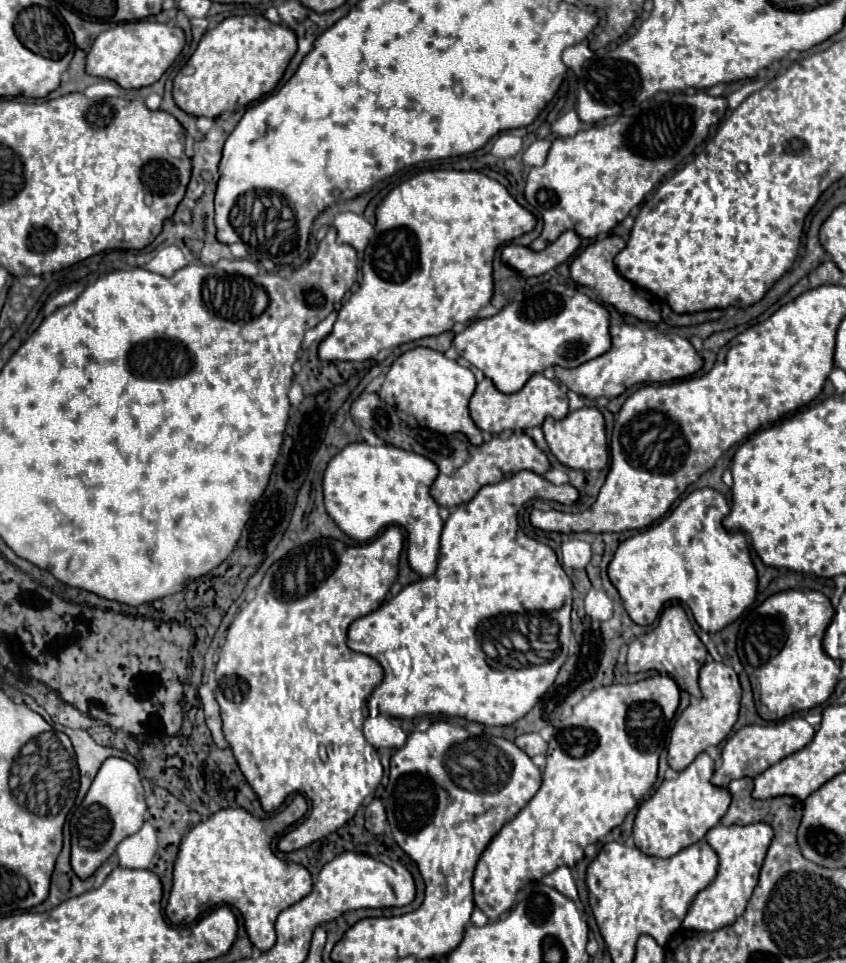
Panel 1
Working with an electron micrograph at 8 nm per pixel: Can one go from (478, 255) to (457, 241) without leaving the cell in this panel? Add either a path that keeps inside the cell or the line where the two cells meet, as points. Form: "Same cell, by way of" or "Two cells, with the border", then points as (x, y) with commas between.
Same cell, by way of (467, 245)

